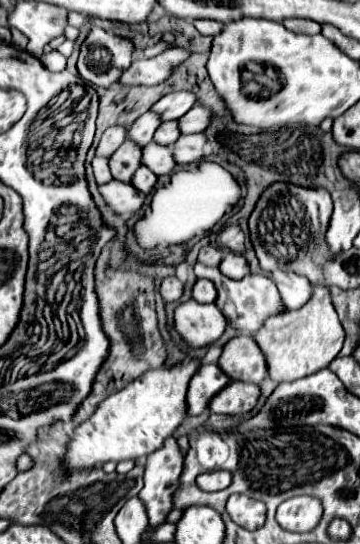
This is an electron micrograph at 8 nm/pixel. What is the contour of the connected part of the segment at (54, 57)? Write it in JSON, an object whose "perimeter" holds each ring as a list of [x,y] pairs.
{"perimeter":[[[53,50],[48,54],[44,54],[40,61],[48,70],[52,72],[60,72],[66,68],[67,58],[64,57],[62,54]]]}

